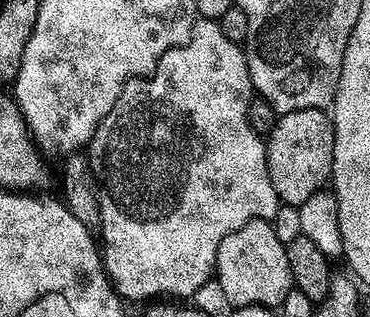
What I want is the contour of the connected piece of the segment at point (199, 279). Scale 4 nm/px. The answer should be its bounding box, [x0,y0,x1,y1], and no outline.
[88,18,280,301]

